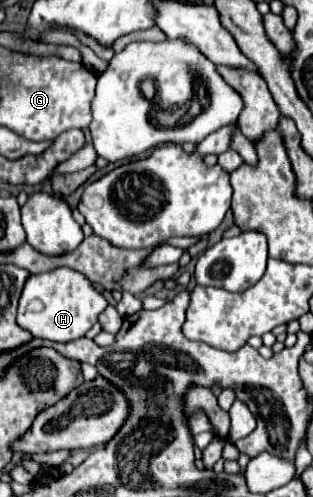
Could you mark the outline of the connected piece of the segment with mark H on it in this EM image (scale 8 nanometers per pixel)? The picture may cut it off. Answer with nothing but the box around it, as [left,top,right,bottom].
[17,268,107,342]

